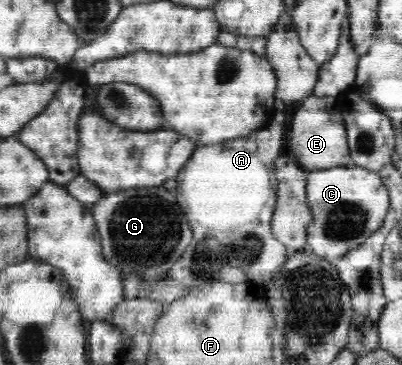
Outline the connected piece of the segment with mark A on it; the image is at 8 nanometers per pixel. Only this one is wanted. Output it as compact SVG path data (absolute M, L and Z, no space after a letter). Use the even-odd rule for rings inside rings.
M280 112L276 114L276 120L271 119L264 128L253 131L240 140L226 140L226 142L202 146L194 152L194 156L189 157L184 168L175 177L177 188L174 196L177 197L177 203L193 230L192 242L177 260L175 267L168 270L166 278L158 280L156 284L152 284L152 281L140 280L135 273L122 272L125 299L148 297L167 307L173 301L187 296L191 289L204 283L211 283L213 280L231 284L254 283L261 287L277 280L281 265L288 260L286 247L271 231L271 220L278 200L278 179L274 174L275 160L280 156L284 146L285 124L286 112L284 116Z

